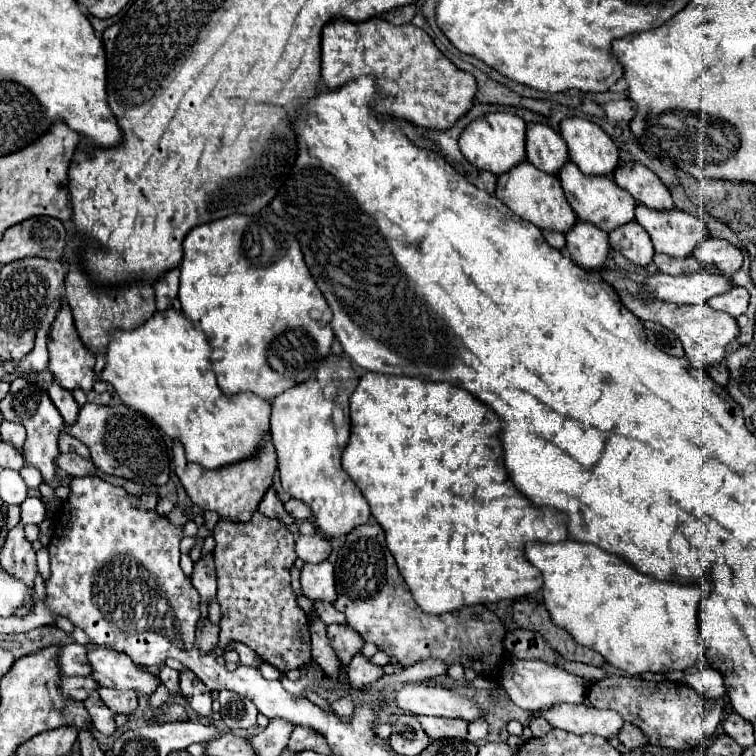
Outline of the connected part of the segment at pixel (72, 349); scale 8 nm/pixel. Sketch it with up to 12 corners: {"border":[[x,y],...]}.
{"border":[[63,302],[49,332],[49,370],[67,390],[89,392],[95,356]]}

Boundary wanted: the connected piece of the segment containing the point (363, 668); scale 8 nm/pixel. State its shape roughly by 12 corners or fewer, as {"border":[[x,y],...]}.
{"border":[[357,654],[347,664],[347,680],[359,690],[383,676],[383,668]]}

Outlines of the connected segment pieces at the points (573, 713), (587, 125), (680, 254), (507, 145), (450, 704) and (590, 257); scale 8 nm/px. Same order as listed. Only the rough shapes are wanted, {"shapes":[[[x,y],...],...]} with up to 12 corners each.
{"shapes":[[[561,704],[537,712],[553,728],[615,738],[625,720],[615,710]],[[567,118],[561,136],[585,176],[611,176],[619,150],[595,122]],[[635,208],[657,254],[687,258],[707,238],[683,210]],[[509,112],[473,120],[465,160],[495,176],[525,162],[527,124]],[[405,684],[395,706],[415,716],[475,720],[481,710],[441,686]],[[577,220],[565,238],[571,260],[589,272],[605,266],[607,232]]]}

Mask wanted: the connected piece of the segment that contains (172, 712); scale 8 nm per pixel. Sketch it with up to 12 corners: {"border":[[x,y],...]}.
{"border":[[171,702],[155,722],[187,722],[183,704]]}

